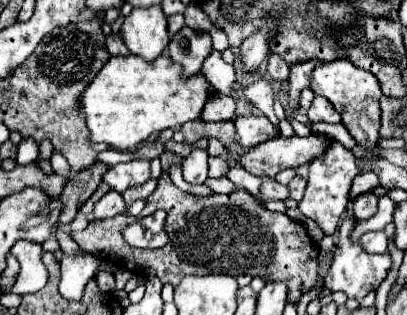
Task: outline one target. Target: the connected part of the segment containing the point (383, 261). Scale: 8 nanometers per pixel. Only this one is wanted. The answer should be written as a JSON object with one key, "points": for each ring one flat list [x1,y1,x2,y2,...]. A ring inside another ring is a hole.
{"points":[[349,215,343,217,343,221,339,225,335,261,333,261,331,269,327,271,327,275,317,283,317,291,321,291,321,289,343,291,351,299,363,299,369,291,375,291,381,285,381,281,387,277,387,273,391,269,391,257,389,255,371,255,361,247,359,241,351,241,351,233,353,233,355,225,357,225,355,217,349,217]]}

